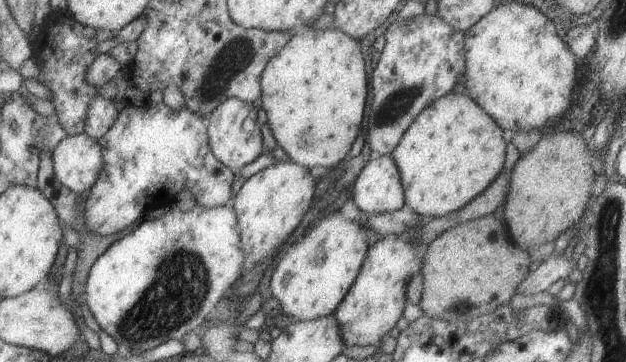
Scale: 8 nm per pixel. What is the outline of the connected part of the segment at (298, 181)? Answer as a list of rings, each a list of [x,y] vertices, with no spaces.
[[[278,161],[274,166],[263,168],[260,172],[256,172],[254,176],[245,179],[240,190],[232,196],[229,205],[233,207],[240,235],[240,250],[244,254],[244,262],[242,262],[242,272],[248,272],[252,266],[256,266],[260,260],[264,258],[274,258],[282,244],[284,244],[298,226],[302,216],[308,208],[314,203],[316,190],[316,179],[310,175],[309,169],[302,165],[291,162]]]

